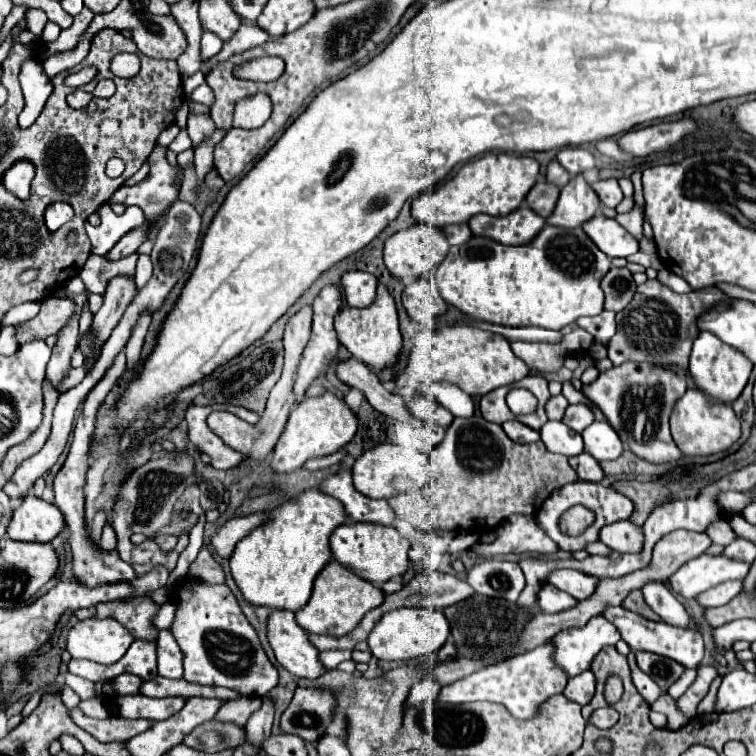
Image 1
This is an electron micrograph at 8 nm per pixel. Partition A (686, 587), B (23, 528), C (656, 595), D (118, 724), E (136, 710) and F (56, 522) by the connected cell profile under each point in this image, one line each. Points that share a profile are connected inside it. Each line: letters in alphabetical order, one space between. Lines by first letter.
A
B F
C
D
E

